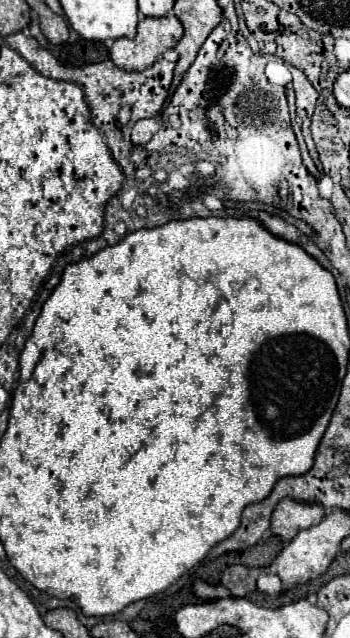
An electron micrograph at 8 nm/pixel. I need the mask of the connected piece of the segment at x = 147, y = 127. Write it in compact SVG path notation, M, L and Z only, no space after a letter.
M160 115L137 121L132 128L132 144L136 144L136 146L146 144L160 130L161 124L162 118Z

